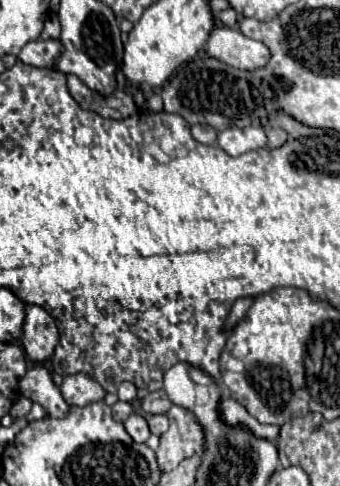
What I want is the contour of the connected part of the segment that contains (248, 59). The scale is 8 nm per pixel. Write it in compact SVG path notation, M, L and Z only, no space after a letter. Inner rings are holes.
M216 26L210 32L206 54L238 70L262 68L270 58L262 42L246 38L238 28L228 26Z

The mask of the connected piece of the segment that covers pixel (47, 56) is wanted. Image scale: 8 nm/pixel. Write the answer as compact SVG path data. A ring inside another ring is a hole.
M34 40L28 42L18 58L24 64L36 66L36 68L52 68L56 58L62 54L62 42L60 40Z

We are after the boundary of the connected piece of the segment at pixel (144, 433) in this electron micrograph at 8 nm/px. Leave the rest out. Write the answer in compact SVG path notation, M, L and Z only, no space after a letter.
M132 414L126 422L126 432L132 436L134 442L146 442L148 436L150 436L150 430L148 430L148 424L146 420L140 416L140 414Z

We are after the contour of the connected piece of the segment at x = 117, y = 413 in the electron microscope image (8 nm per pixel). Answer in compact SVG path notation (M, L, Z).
M118 400L118 402L112 406L112 416L114 416L118 422L124 422L130 414L132 414L132 406L130 406L130 402Z

